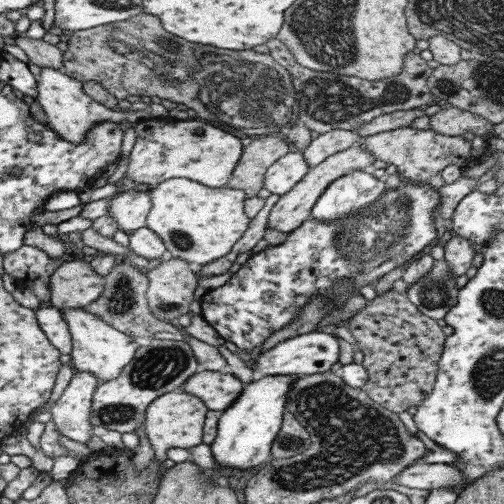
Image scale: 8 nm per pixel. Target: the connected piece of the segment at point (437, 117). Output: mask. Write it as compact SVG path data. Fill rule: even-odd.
M443 107L429 116L429 128L443 136L463 136L465 132L471 132L473 136L486 137L492 134L493 127L482 116L454 107Z

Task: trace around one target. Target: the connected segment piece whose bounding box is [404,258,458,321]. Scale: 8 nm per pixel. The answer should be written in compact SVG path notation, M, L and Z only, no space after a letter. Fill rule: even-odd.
M435 260L431 270L413 284L407 284L404 294L417 311L432 320L441 320L454 305L458 289L455 276L449 272L445 260Z

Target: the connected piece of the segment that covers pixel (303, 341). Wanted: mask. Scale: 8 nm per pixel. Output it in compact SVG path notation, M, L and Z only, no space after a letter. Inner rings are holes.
M318 329L310 332L310 334L285 340L265 353L259 354L249 369L253 368L253 380L255 381L266 375L317 375L329 371L331 364L338 362L339 352L338 336L333 336L330 329Z

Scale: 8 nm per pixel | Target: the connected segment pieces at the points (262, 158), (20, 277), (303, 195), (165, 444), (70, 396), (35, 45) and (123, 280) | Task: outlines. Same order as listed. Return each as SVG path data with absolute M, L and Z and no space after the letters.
M276 134L254 136L250 144L243 147L225 187L243 191L245 198L257 196L267 167L290 150L289 142Z
M23 245L2 257L2 268L12 276L16 286L31 289L37 298L47 302L49 298L49 275L63 261L53 260L45 252L33 246Z
M361 141L355 142L353 146L349 146L347 150L337 152L325 158L317 166L311 167L299 182L296 182L289 191L281 195L274 204L274 208L269 211L267 217L267 229L277 230L277 232L291 232L295 227L301 225L305 220L310 218L310 210L313 203L319 198L323 189L329 185L332 180L337 177L353 171L353 169L370 170L371 163L375 160L371 154L361 150Z
M181 389L157 396L149 406L145 408L143 425L145 436L154 452L154 458L160 463L161 478L166 469L163 466L167 459L169 448L181 448L189 450L191 447L201 444L202 428L207 408L201 399L183 392Z
M74 371L61 396L49 408L51 422L56 426L58 433L85 446L91 438L89 408L97 383L98 379L92 375Z
M24 33L15 36L14 44L23 50L31 64L39 68L61 70L62 52L55 45L48 44L43 39L31 40Z
M120 259L118 262L115 262L109 272L117 272L115 284L109 286L109 288L103 288L99 297L93 300L92 303L86 304L82 308L85 313L92 314L92 316L99 318L99 320L105 322L105 324L111 326L114 330L119 330L119 332L123 332L123 334L127 334L133 338L149 338L155 332L169 331L171 328L169 323L157 321L148 312L146 296L144 295L147 286L147 277L146 274L142 273L142 270L139 270L124 259Z

